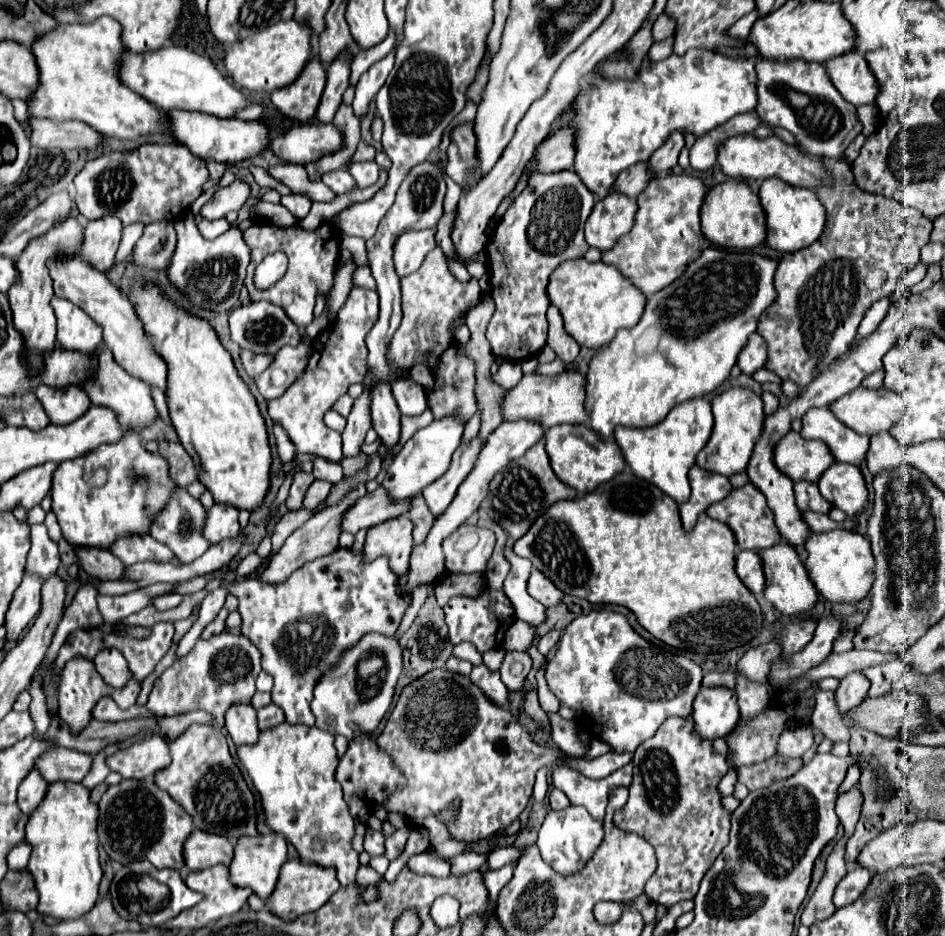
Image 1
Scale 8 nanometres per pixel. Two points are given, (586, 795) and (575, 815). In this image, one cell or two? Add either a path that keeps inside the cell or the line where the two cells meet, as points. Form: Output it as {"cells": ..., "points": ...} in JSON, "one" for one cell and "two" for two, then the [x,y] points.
{"cells":"two","points":[[570,805],[584,806],[587,809],[587,812],[589,812],[589,814],[593,816],[593,818],[602,821]]}

